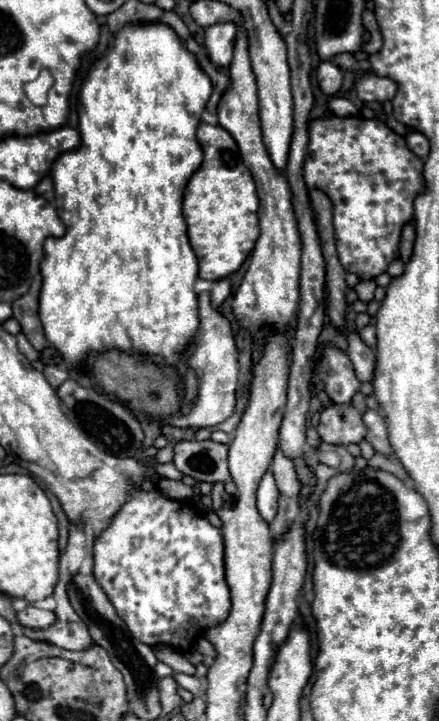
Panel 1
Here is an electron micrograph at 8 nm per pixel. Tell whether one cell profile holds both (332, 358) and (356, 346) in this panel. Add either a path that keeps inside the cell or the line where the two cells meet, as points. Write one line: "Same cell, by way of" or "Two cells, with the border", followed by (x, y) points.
Two cells, with the border (346, 352), (347, 355), (350, 357), (350, 360), (352, 361), (357, 379), (361, 383)

